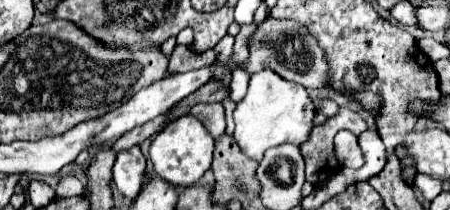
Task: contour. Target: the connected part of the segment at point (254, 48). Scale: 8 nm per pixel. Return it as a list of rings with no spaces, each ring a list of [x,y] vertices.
[[[266,17],[258,29],[252,33],[248,43],[250,57],[244,63],[230,63],[228,69],[234,71],[236,67],[242,67],[248,71],[248,75],[254,75],[256,71],[262,71],[264,67],[276,71],[286,81],[294,81],[298,85],[304,85],[308,89],[324,89],[330,87],[328,79],[328,61],[324,59],[324,51],[316,43],[316,37],[310,35],[310,31],[292,19],[274,19]]]

